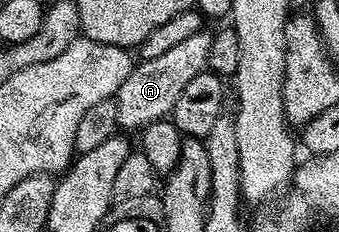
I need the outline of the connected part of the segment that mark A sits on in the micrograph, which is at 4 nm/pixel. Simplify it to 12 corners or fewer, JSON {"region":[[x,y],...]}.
{"region":[[214,31],[192,33],[131,66],[119,128],[138,133],[173,112],[207,70]]}

